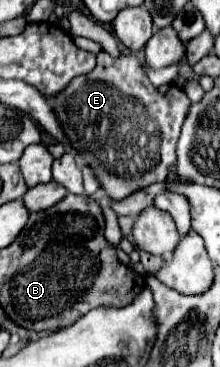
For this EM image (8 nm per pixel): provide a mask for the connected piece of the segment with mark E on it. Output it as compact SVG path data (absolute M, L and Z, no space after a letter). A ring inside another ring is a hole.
M99 52L97 66L89 74L77 76L49 104L71 140L75 158L93 168L111 200L121 200L135 188L167 180L169 170L175 168L177 140L191 100L177 86L155 88L147 78L145 66L131 54L113 58L107 52Z

